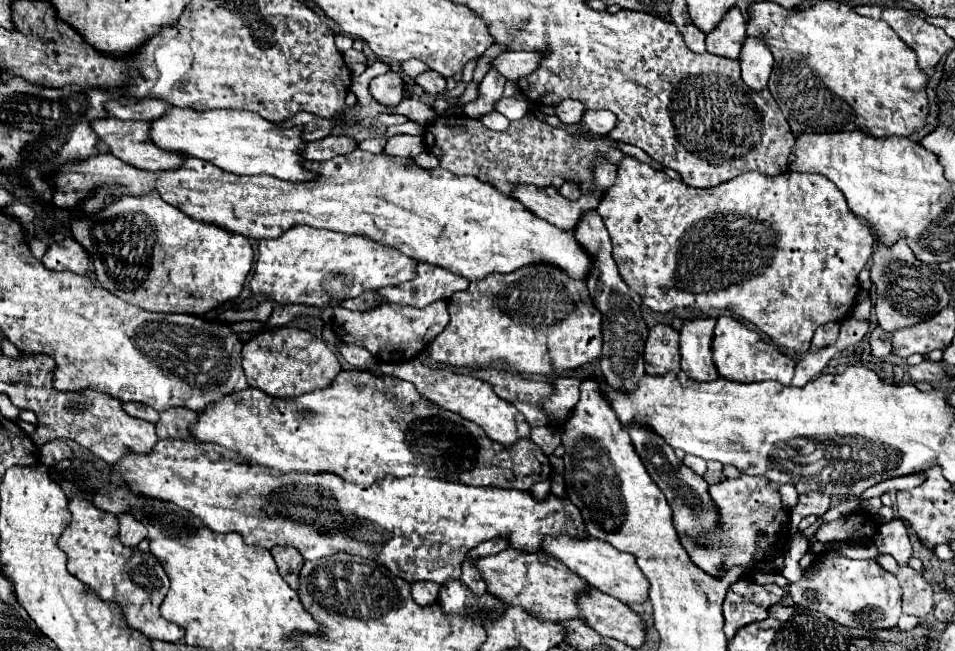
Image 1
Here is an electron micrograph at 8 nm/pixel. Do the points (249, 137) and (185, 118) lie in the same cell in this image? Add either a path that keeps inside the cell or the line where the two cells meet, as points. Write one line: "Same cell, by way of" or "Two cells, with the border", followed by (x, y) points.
Same cell, by way of (251, 141), (213, 139)

